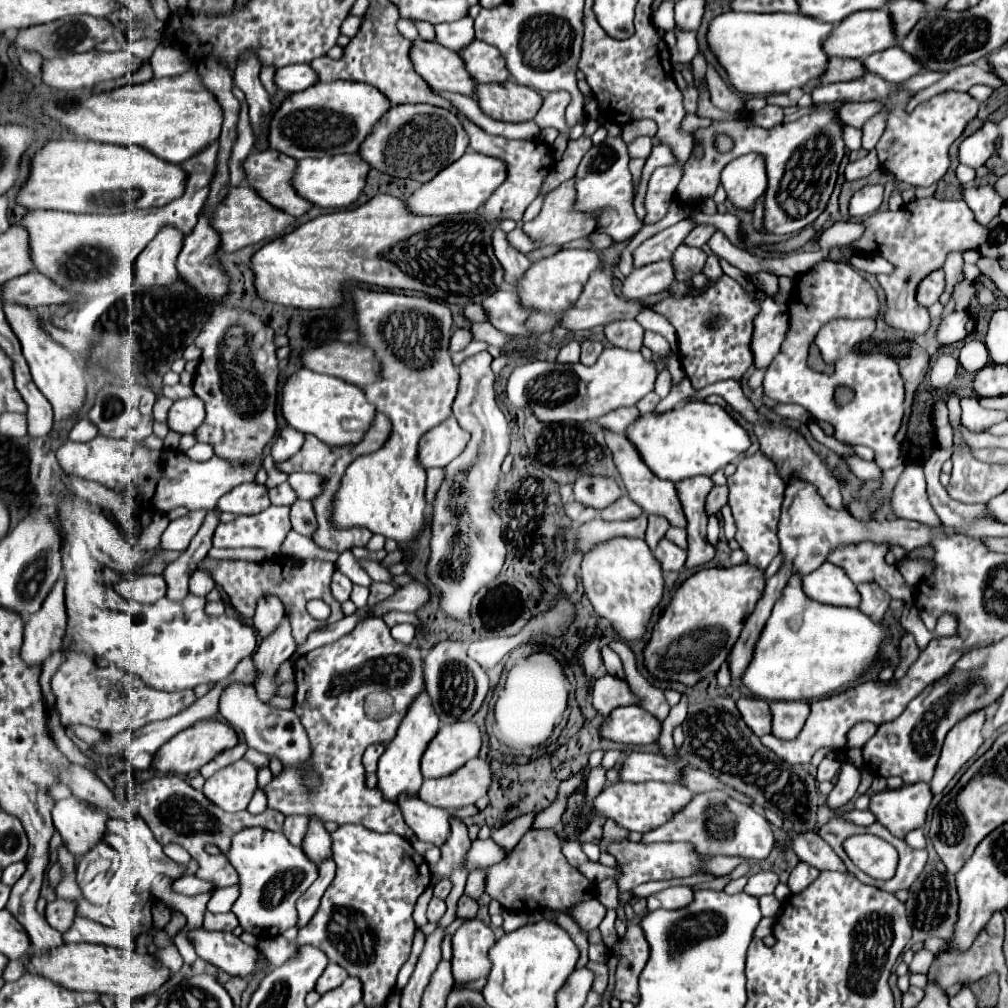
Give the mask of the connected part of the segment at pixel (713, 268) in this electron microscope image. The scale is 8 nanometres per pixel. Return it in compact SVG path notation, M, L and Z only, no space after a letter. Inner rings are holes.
M710 255L710 257L708 257L706 267L704 267L704 271L702 271L702 273L706 275L708 283L714 283L714 281L718 281L718 279L720 279L722 269L720 269L720 265L718 265L718 257L716 257L716 255Z

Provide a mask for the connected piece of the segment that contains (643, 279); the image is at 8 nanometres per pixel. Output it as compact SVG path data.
M658 261L644 265L640 269L634 269L622 283L622 295L626 299L644 299L650 295L658 295L670 289L670 283L674 281L670 261Z

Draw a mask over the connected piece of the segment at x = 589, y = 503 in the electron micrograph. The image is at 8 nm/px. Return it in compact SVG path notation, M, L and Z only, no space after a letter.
M582 477L574 483L574 501L586 507L604 509L620 497L620 487L610 477Z

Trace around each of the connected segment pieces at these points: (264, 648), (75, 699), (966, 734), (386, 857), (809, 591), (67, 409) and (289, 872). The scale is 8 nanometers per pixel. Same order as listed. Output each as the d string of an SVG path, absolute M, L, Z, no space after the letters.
M288 613L284 615L284 619L280 621L280 625L262 639L258 651L254 653L254 661L258 663L258 697L262 701L268 701L270 697L274 697L276 693L276 685L274 685L274 673L278 671L280 663L288 661L294 653L294 639L292 639L292 627L290 627L290 617Z
M64 651L64 653L66 661L52 677L52 691L56 695L56 707L60 713L60 721L64 725L82 723L100 729L104 733L132 731L144 727L146 723L168 719L196 701L192 691L178 691L178 693L154 691L152 687L146 687L138 677L126 675L126 671L114 665L102 669L82 653L76 651Z
M978 709L970 715L966 715L962 719L962 723L956 723L946 739L944 739L944 747L942 747L942 755L934 773L934 779L930 783L932 793L938 795L942 793L942 789L950 783L950 779L958 773L958 769L974 757L974 753L978 751L978 747L984 743L982 739L982 725L986 721L986 711Z
M340 825L332 833L332 849L336 863L336 877L326 889L322 903L316 915L310 919L306 927L298 931L298 945L316 945L320 947L332 961L340 963L348 975L356 975L364 985L364 1003L366 1007L376 1007L384 1003L394 991L396 975L406 963L412 947L412 937L416 931L416 923L412 919L412 911L416 899L430 885L430 869L426 859L416 853L408 839L402 839L396 833L372 833L362 825Z
M822 563L816 571L802 577L802 591L808 599L826 605L856 607L858 591L856 585L846 579L846 573L832 563Z
M4 305L4 313L6 313L10 327L14 329L14 333L18 335L18 339L22 343L24 359L30 367L32 381L36 383L40 393L50 401L50 405L54 409L54 419L56 421L70 419L86 403L86 377L84 377L86 373L84 373L84 369L74 361L74 357L62 345L54 343L52 339L48 339L48 335L44 335L44 331L40 329L38 315L34 311L30 311L26 307L18 307L18 305Z
M248 827L234 835L224 857L240 877L240 895L232 905L232 911L246 933L256 937L278 937L296 925L296 899L318 877L316 865L302 855L302 849L292 845L280 831Z

